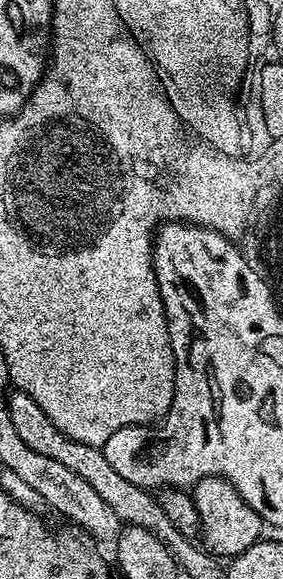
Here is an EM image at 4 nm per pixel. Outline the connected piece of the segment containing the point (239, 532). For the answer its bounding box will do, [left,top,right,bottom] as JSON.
[190,474,264,560]

